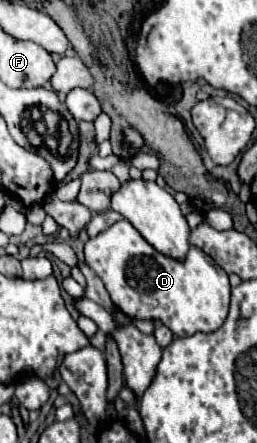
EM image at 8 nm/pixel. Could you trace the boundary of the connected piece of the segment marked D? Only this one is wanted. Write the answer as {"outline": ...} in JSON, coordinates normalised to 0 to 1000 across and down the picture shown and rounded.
{"outline":[[[486,492],[447,501],[424,519],[393,524],[385,533],[354,537],[331,551],[331,591],[339,600],[401,632],[440,686],[486,704],[502,718],[549,722],[619,722],[634,727],[681,758],[743,758],[759,749],[829,749],[844,745],[875,718],[891,695],[891,628],[883,614],[844,605],[782,560],[743,555],[712,587],[642,578],[611,569]]]}

